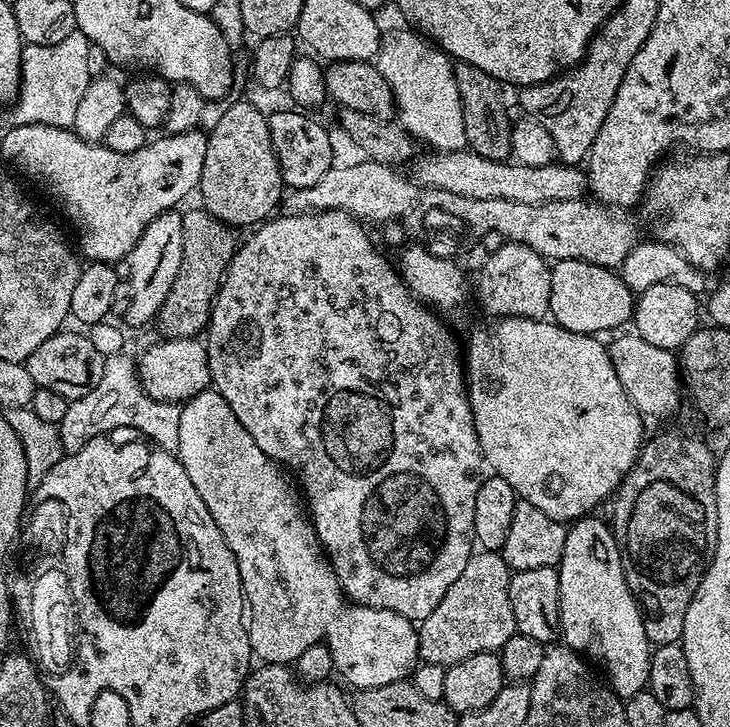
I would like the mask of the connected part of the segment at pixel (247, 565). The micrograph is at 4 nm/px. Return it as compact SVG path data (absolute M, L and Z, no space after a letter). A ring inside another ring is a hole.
M205 390L194 394L189 400L183 401L180 417L178 418L178 450L176 455L180 457L186 474L190 474L190 482L194 482L194 490L198 490L198 495L201 496L202 502L206 502L206 510L210 510L210 518L214 518L218 530L222 530L222 538L226 538L226 542L238 562L240 581L244 587L246 601L248 637L250 638L252 655L257 661L288 666L300 657L302 650L323 642L328 645L330 654L334 658L336 663L335 671L337 673L341 672L353 684L353 689L356 690L377 688L378 686L386 686L390 682L398 682L405 679L417 667L420 660L420 647L418 646L420 634L417 625L394 610L371 608L365 604L349 602L346 599L336 577L336 572L332 569L332 563L328 560L327 551L321 546L316 528L312 524L305 505L302 503L302 496L297 485L289 479L281 465L266 454L262 454L262 450L258 450L258 442L254 442L254 438L250 438L250 434L246 434L246 426L242 426L242 422L238 422L238 418L234 418L234 410L230 410L230 406L226 406L226 398L222 398L222 394L218 394L215 390Z

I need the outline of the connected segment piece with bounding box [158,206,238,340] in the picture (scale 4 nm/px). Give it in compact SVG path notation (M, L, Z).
M195 207L182 215L182 266L178 266L178 278L174 278L174 286L170 286L170 294L166 294L158 315L159 335L169 340L196 338L207 329L216 291L238 247L237 229L233 225L222 223L203 207Z

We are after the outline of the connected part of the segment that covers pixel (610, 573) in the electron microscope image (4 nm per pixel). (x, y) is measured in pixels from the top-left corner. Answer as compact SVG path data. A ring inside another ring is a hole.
M596 514L580 517L566 534L566 546L558 565L560 636L567 647L581 656L597 665L604 664L608 687L617 696L627 698L647 689L652 648L646 638L644 616L626 582L616 533L607 519L598 517Z

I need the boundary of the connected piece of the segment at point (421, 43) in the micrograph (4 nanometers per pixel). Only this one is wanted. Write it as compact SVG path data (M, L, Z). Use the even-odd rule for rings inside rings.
M411 27L392 28L380 38L380 52L374 61L396 95L398 123L421 145L430 144L436 152L459 152L468 148L466 122L462 122L462 98L454 82L453 61L431 40Z

